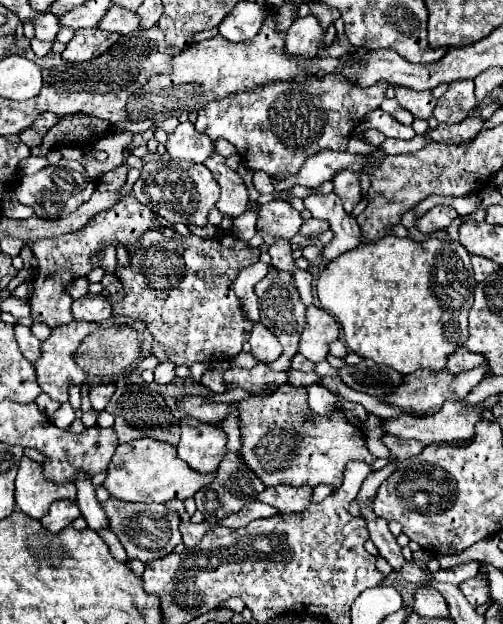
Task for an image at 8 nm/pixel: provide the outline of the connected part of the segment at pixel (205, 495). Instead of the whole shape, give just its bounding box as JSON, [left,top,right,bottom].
[194,415,264,523]

